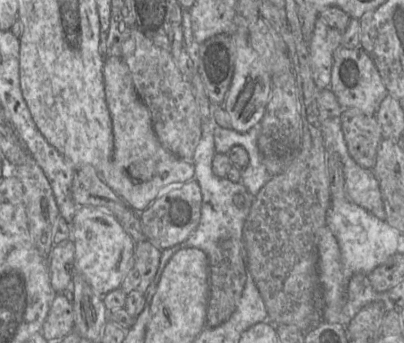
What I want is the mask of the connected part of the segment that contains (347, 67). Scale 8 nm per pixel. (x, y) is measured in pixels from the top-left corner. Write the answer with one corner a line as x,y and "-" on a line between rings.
340,46
333,53
331,80
328,87
344,109
358,109
375,116
380,103
388,95
380,74
370,56
360,47
347,49

